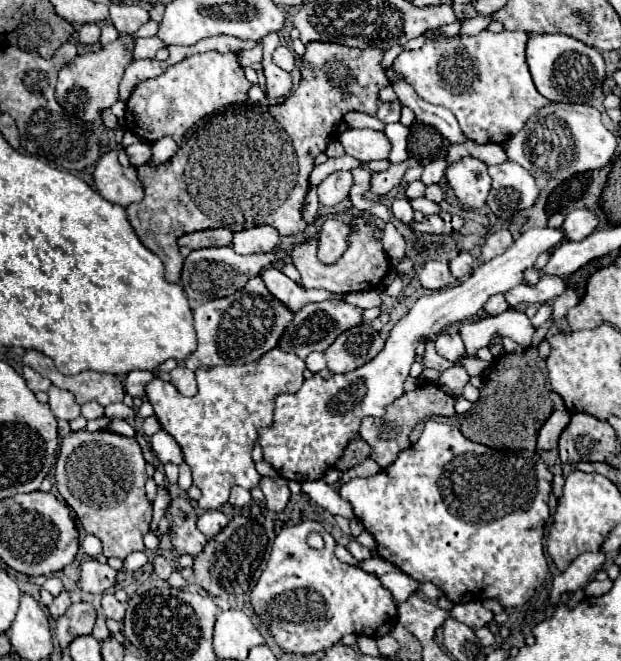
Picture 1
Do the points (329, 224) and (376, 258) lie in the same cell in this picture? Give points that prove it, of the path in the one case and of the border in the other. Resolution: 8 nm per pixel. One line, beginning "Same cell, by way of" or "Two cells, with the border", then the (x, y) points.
Two cells, with the border (336, 263), (350, 246), (349, 238), (353, 231), (351, 224)

